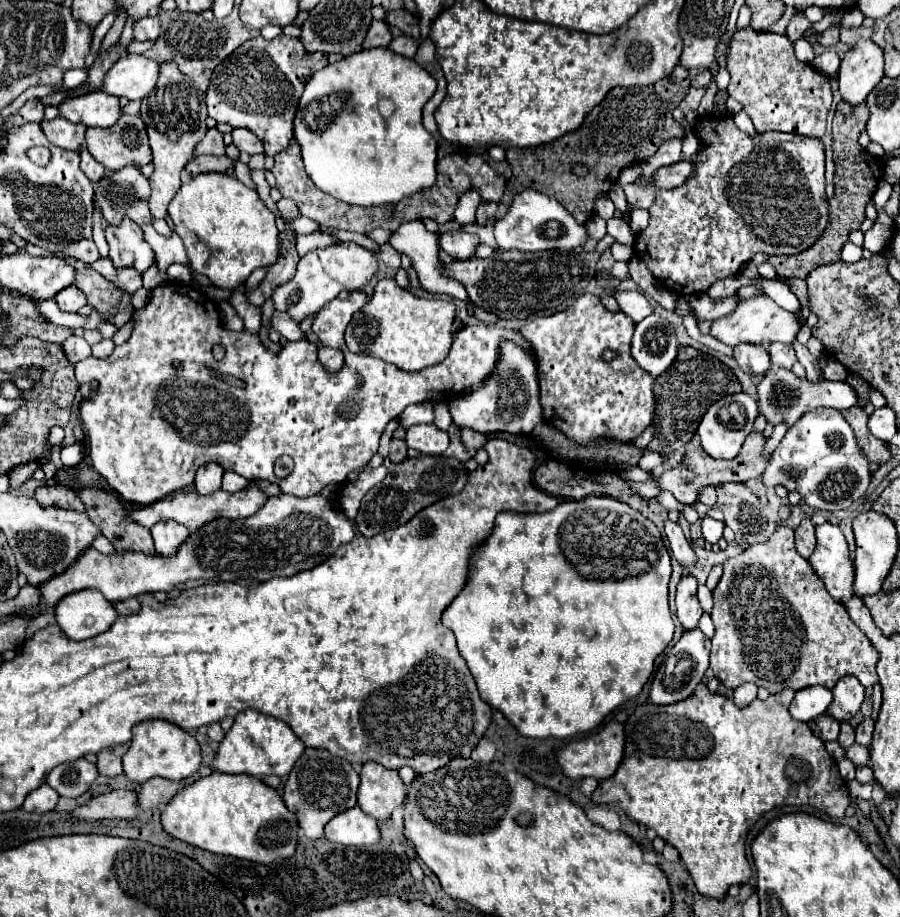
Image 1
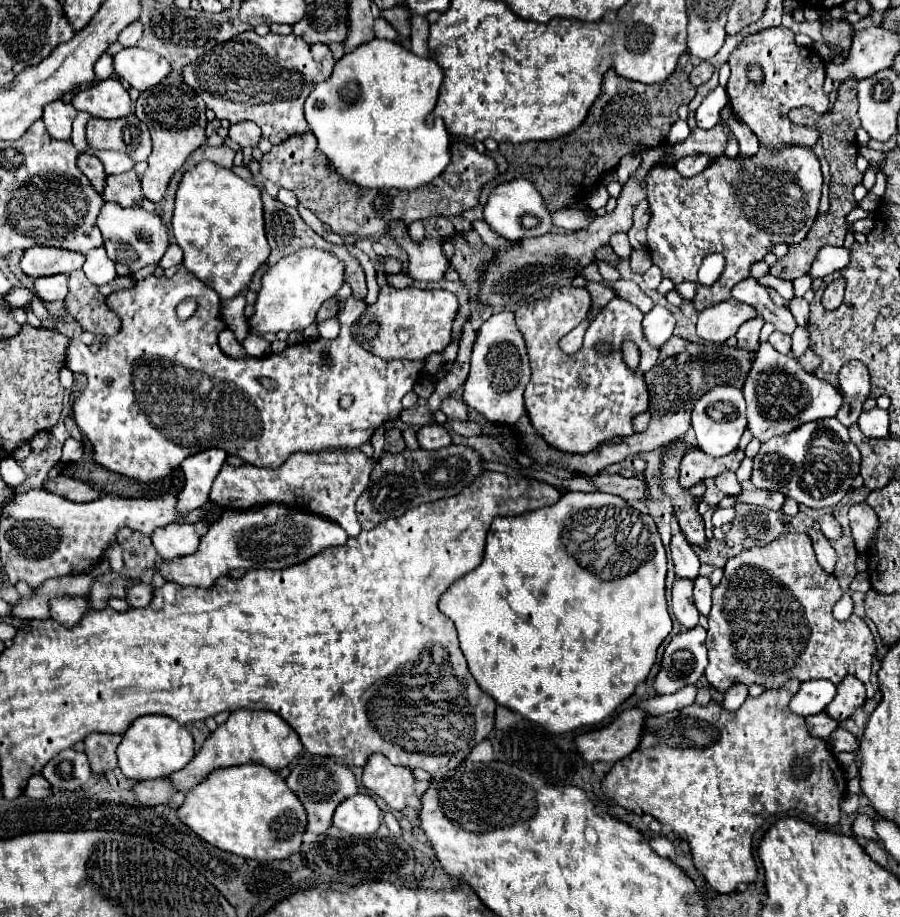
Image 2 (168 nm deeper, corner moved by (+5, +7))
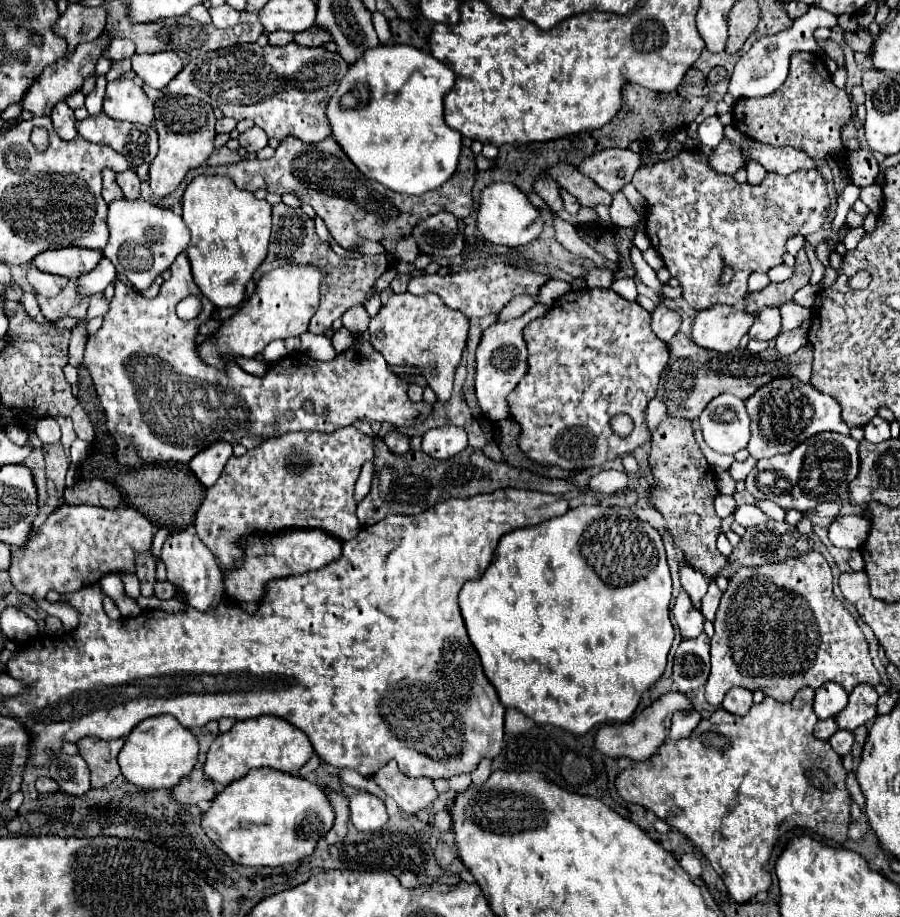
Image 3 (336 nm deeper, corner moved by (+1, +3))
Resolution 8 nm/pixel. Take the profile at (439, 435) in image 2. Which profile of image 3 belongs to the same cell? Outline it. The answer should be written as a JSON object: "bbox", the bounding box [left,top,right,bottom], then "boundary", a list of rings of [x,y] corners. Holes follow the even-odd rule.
{"bbox":[421,425,467,459],"boundary":[[[445,425],[423,435],[421,449],[433,459],[449,459],[467,447],[467,433],[461,427]]]}

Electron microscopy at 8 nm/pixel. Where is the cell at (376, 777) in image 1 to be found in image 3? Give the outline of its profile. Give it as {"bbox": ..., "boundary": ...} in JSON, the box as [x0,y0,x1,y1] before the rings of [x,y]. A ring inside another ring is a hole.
{"bbox":[373,761,437,813],"boundary":[[[389,761],[381,767],[373,781],[405,811],[417,813],[423,807],[429,807],[437,799],[437,791],[431,779],[413,779],[399,771],[395,761]]]}

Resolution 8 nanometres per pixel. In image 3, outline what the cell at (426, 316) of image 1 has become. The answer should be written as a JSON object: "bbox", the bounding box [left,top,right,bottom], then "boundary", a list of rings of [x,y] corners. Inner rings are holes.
{"bbox":[369,293,469,403],"boundary":[[[411,293],[391,295],[389,301],[369,321],[369,341],[393,367],[415,365],[423,371],[439,403],[447,403],[453,391],[453,375],[467,345],[469,319],[447,307],[435,293],[415,297]]]}

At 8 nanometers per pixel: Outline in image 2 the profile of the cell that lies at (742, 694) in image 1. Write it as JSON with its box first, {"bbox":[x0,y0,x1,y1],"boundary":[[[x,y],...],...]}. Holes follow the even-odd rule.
{"bbox":[721,683,747,711],"boundary":[[[735,683],[735,685],[731,685],[731,687],[725,691],[725,697],[723,697],[723,701],[721,701],[721,707],[727,709],[727,711],[737,711],[737,709],[743,705],[745,699],[747,699],[747,685]]]}

